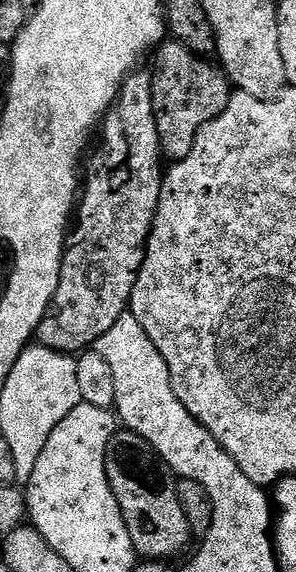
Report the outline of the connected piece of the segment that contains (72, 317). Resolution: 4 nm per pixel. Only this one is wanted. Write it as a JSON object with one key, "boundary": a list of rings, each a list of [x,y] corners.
{"boundary":[[[135,70],[123,81],[114,104],[100,125],[100,136],[101,132],[102,141],[99,142],[98,149],[89,153],[84,164],[84,187],[68,232],[70,245],[62,254],[60,282],[50,302],[50,309],[44,314],[36,333],[37,343],[41,347],[67,354],[78,354],[97,345],[100,337],[108,334],[112,326],[116,326],[118,319],[129,309],[130,295],[146,257],[146,243],[154,225],[164,175],[162,143],[156,130],[152,106],[152,76],[149,71]]]}

